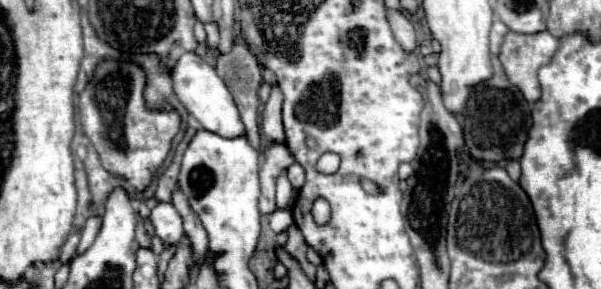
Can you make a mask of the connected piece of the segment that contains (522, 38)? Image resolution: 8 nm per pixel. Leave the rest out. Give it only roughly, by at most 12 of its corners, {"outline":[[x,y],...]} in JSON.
{"outline":[[509,32],[499,60],[529,104],[559,48],[549,32]]}

